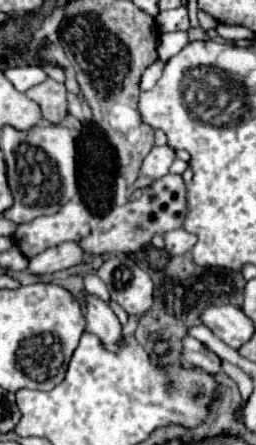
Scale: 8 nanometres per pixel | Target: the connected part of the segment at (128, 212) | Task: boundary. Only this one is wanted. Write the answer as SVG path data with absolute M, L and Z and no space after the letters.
M167 174L161 180L155 180L147 192L139 200L127 202L125 206L113 208L107 218L101 218L95 230L91 230L89 236L79 240L77 244L83 248L83 252L91 256L103 256L103 254L127 254L137 252L151 244L153 234L165 234L169 230L181 228L183 220L187 216L187 186L181 176Z

